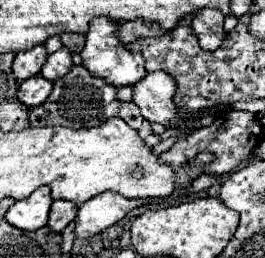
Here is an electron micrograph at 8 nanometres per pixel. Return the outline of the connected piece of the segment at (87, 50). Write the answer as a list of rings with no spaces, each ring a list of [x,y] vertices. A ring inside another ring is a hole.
[[[98,17],[96,21],[90,23],[90,29],[86,33],[86,45],[82,49],[82,59],[84,59],[84,67],[88,65],[88,69],[96,75],[96,77],[104,77],[108,83],[122,87],[122,85],[134,85],[136,81],[140,81],[146,75],[144,69],[144,55],[142,53],[132,53],[122,41],[120,37],[116,37],[116,29],[120,29],[120,21],[108,21],[106,17]]]

